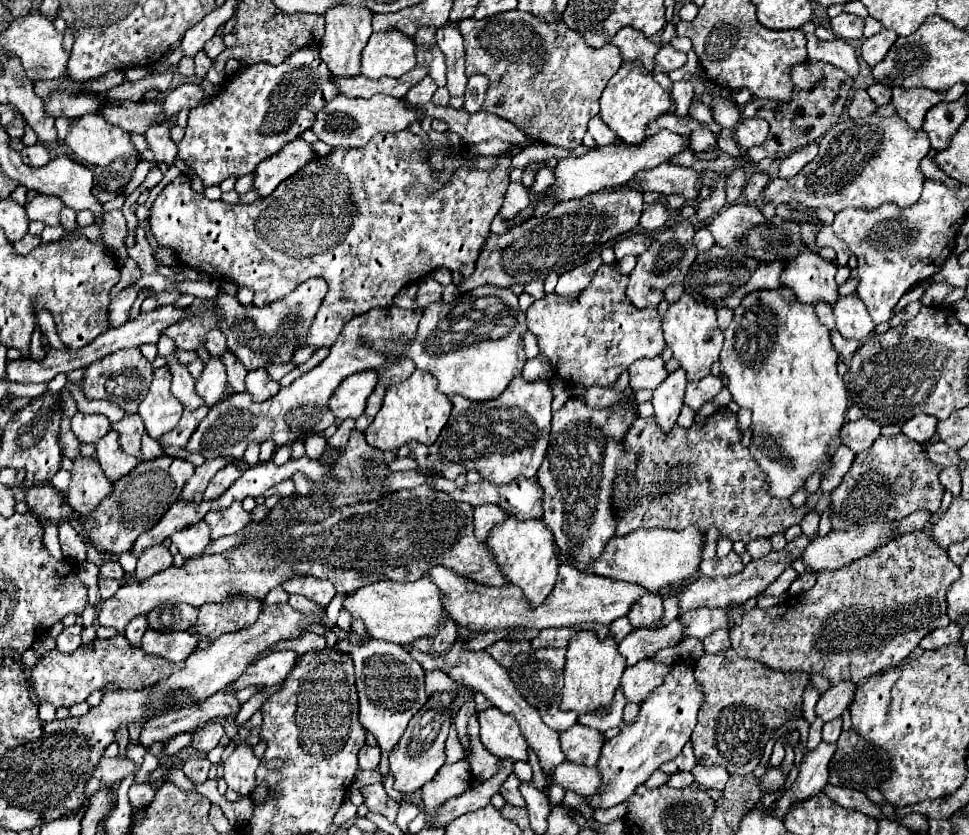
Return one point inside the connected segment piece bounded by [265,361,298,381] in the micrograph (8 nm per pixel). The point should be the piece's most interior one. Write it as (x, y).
(276, 372)

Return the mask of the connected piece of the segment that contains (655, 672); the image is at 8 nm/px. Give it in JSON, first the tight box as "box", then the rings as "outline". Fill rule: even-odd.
{"box":[618,660,672,702],"outline":[[[640,660],[636,666],[630,666],[624,670],[622,680],[618,684],[618,690],[624,692],[626,702],[644,702],[644,698],[660,686],[660,682],[666,678],[668,670],[672,666],[658,664],[652,660]]]}

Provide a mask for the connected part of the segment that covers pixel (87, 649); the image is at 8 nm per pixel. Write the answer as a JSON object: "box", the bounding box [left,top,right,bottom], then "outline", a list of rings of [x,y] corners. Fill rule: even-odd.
{"box":[30,634,180,708],"outline":[[[118,634],[108,640],[96,638],[90,644],[82,644],[72,654],[62,654],[52,650],[44,654],[30,672],[30,686],[38,702],[48,702],[54,708],[72,708],[74,704],[86,702],[94,690],[104,690],[106,684],[116,684],[120,690],[142,690],[168,678],[172,672],[180,670],[174,662],[162,656],[144,654],[140,648],[132,648],[126,636]]]}

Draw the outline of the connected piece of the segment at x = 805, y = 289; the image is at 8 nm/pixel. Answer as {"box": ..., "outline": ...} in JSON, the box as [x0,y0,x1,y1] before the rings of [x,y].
{"box":[782,248,838,304],"outline":[[[808,248],[800,258],[788,260],[782,274],[782,284],[792,288],[802,304],[834,304],[838,298],[838,284],[834,280],[836,264],[816,256]]]}

